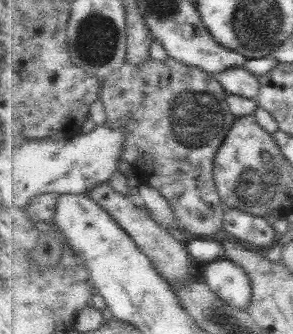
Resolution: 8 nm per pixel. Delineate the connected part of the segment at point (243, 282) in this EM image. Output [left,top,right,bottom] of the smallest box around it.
[204,257,254,310]

